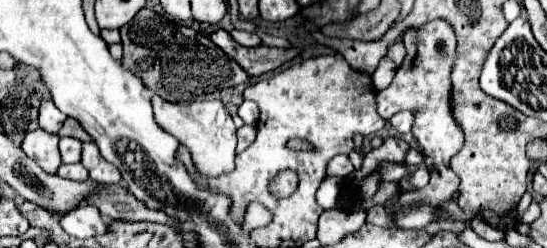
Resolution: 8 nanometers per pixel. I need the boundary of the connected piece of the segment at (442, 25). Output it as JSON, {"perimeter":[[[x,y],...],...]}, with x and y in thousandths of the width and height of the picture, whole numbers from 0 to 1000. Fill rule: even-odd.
{"perimeter":[[[801,77],[764,117],[746,117],[735,141],[735,165],[742,181],[746,222],[739,254],[731,262],[731,278],[724,286],[717,335],[702,367],[687,375],[687,415],[691,415],[695,472],[706,488],[728,448],[739,448],[739,440],[761,448],[753,544],[771,593],[775,657],[786,690],[786,738],[775,762],[742,770],[739,794],[731,794],[720,859],[713,851],[713,875],[735,923],[746,923],[746,915],[771,923],[793,883],[793,843],[812,827],[812,810],[837,770],[837,738],[841,738],[841,722],[823,681],[823,641],[848,585],[848,536],[837,488],[830,488],[830,440],[823,440],[823,278],[830,270],[830,246],[834,246],[834,149],[830,149],[826,101]],[[801,165],[812,165],[819,181],[815,222],[801,206],[797,190]]]}

